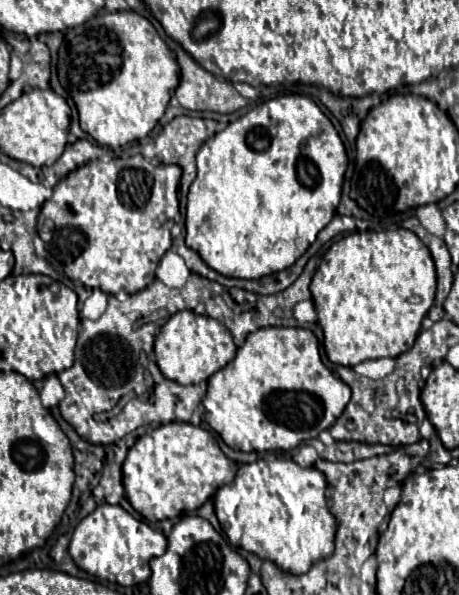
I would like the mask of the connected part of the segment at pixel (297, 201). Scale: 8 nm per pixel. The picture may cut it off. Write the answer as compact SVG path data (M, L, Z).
M290 94L290 96L278 96L278 98L272 98L268 102L262 102L254 110L244 114L242 118L228 124L212 140L202 144L200 152L196 154L196 162L198 162L198 176L192 182L187 195L185 243L188 244L188 248L196 250L200 254L200 258L212 270L216 270L224 276L230 276L230 278L254 280L254 278L262 278L262 276L268 276L268 274L274 274L274 272L280 272L280 270L286 270L288 266L292 266L308 250L308 246L316 240L318 232L332 220L332 216L336 214L338 202L340 202L340 192L342 192L342 182L344 182L348 158L346 158L344 144L342 144L340 136L336 134L336 128L326 118L326 114L318 108L318 104L308 96Z

